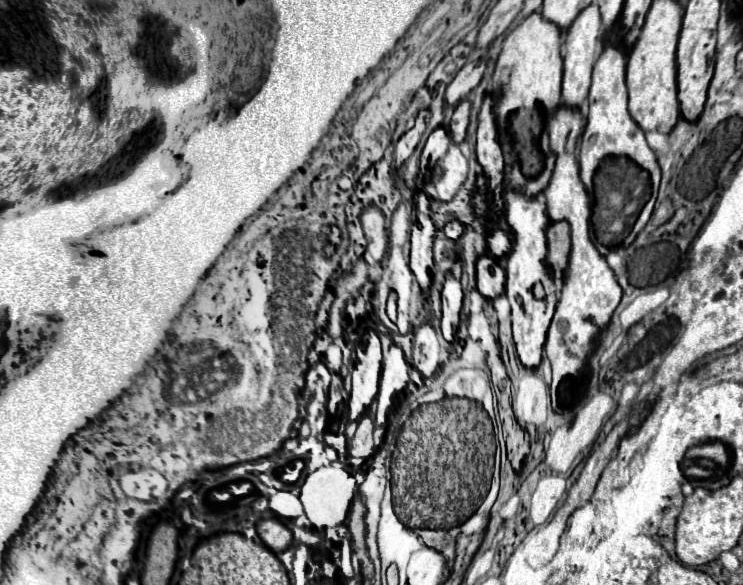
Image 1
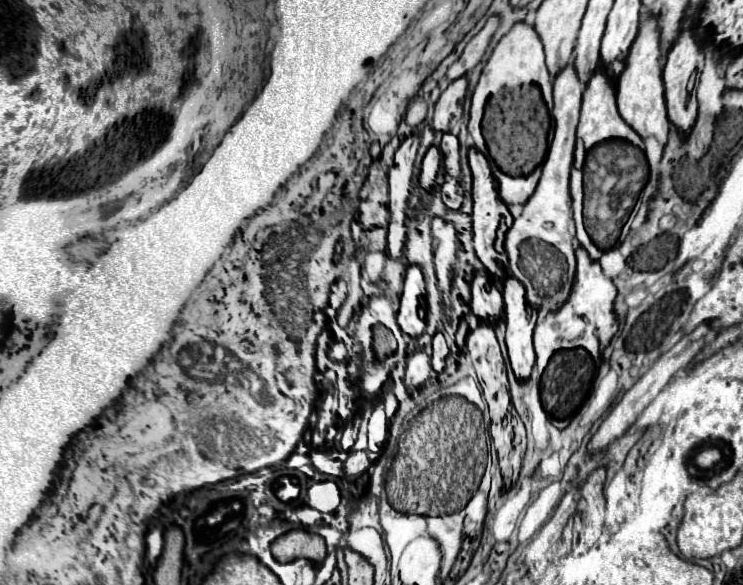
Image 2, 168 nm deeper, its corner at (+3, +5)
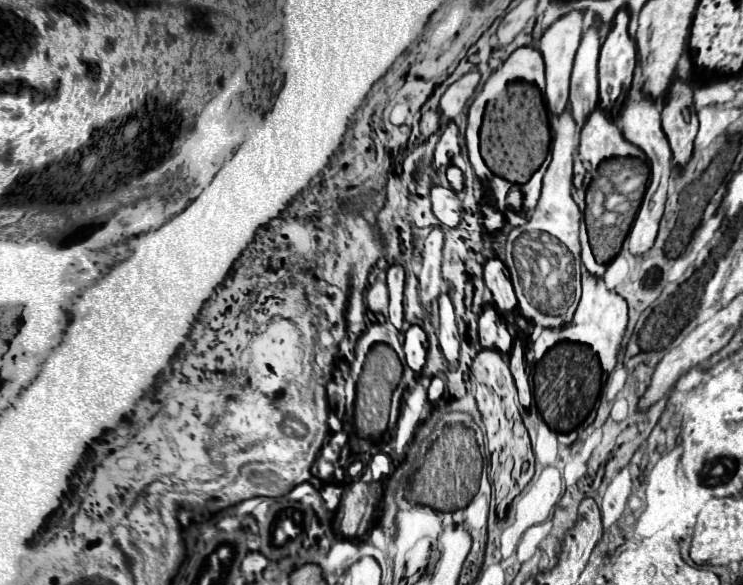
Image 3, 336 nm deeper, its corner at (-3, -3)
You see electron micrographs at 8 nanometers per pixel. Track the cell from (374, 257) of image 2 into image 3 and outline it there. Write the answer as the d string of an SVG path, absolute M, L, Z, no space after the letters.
M377 280L366 292L366 304L374 313L381 313L385 317L388 313L389 294L386 282Z

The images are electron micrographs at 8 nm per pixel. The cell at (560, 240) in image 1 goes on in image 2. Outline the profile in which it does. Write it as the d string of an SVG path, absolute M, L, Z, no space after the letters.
M573 61L557 73L553 81L553 119L555 137L543 163L543 175L531 199L525 203L521 217L517 217L517 279L527 289L527 301L538 308L537 322L557 309L569 295L576 273L576 257L573 253L573 237L569 233L571 197L569 197L569 171L573 167L575 129L579 119L583 83L577 77Z

